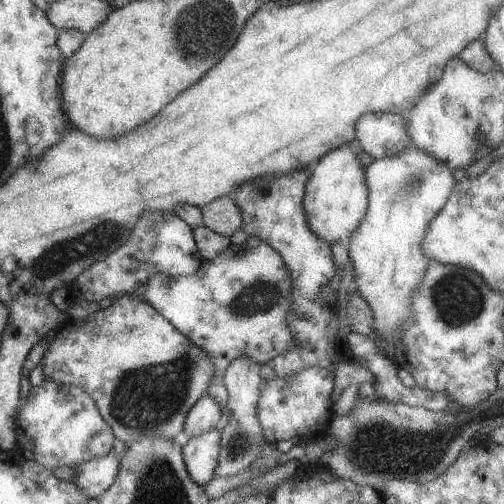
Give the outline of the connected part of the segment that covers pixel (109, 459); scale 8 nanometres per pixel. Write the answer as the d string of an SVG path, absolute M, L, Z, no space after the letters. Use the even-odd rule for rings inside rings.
M113 452L103 457L94 457L75 466L73 483L84 490L90 499L102 494L119 474L119 458Z

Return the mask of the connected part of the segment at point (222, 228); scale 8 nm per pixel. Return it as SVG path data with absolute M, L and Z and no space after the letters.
M228 195L215 198L202 208L203 224L218 234L230 238L241 229L243 216L236 202Z

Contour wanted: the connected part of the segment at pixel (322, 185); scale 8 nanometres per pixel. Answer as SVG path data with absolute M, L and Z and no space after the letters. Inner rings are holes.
M346 143L331 150L310 168L303 196L303 209L309 228L331 247L342 239L348 239L368 212L365 169L349 147L350 143Z

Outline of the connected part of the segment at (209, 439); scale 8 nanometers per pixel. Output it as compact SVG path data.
M219 428L183 441L181 448L184 464L190 478L200 486L214 477L219 459L221 432Z

